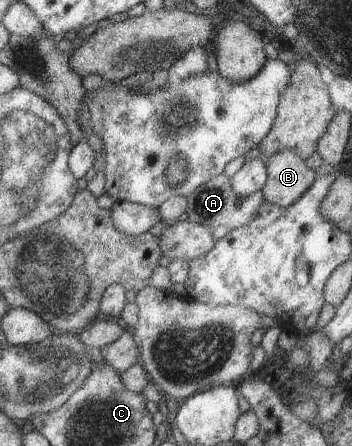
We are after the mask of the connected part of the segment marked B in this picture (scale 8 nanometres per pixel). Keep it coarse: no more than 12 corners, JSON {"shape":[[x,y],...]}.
{"shape":[[293,148],[264,158],[271,204],[287,207],[318,174]]}

